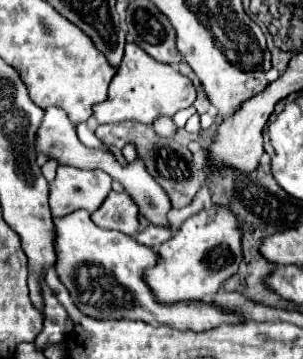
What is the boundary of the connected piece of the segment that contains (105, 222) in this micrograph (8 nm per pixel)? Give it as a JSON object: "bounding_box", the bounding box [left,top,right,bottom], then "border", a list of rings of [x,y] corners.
{"bounding_box":[91,191,139,235],"border":[[[111,191],[91,219],[101,229],[115,229],[125,235],[135,235],[139,229],[139,213],[127,193]]]}

